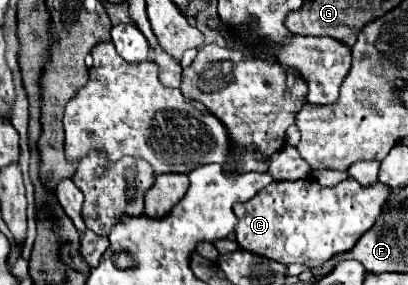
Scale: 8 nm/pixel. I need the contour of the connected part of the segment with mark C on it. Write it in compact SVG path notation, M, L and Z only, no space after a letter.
M314 178L296 182L272 182L258 196L234 206L238 224L234 228L236 242L242 250L280 264L304 264L320 268L334 254L354 248L358 238L376 222L390 188L380 182L370 186L358 184L354 178L324 188Z

